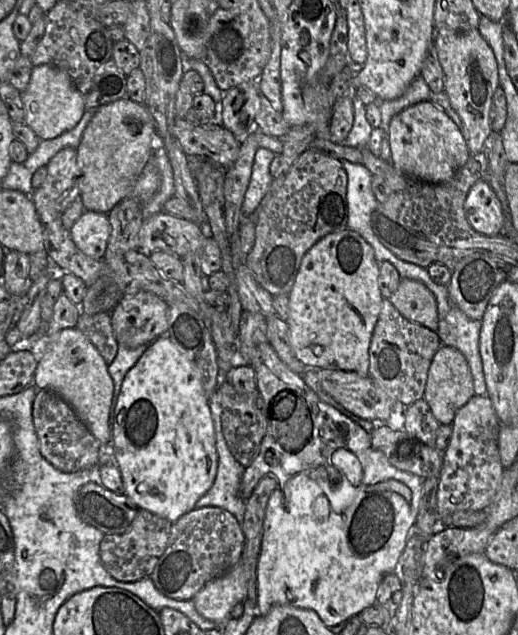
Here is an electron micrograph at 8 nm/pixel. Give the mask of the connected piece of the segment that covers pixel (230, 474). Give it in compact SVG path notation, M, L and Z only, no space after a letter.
M218 391L210 395L209 405L214 420L216 449L218 454L218 470L212 487L197 501L195 508L221 507L233 514L242 526L246 511L246 501L240 497L239 489L245 467L241 465L230 452L222 430L222 406Z

